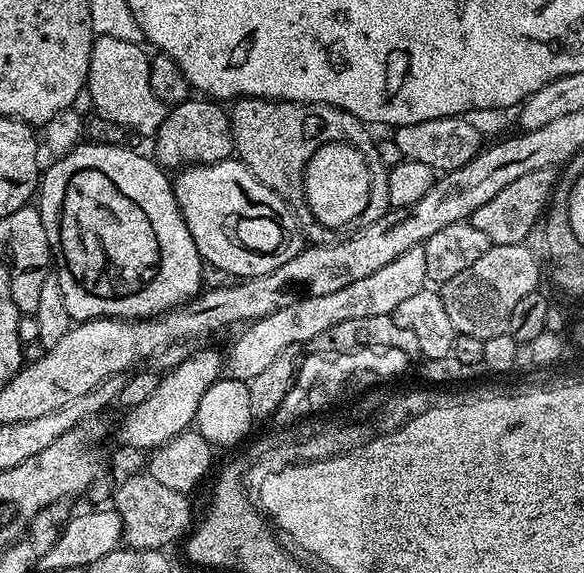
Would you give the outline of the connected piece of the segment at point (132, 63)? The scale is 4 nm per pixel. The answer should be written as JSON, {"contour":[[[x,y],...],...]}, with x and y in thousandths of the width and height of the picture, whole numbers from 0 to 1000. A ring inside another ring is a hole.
{"contour":[[[164,63],[152,96],[152,131],[147,168],[156,168],[156,183],[168,202],[207,215],[226,234],[240,232],[252,243],[264,241],[283,206],[288,185],[262,162],[255,145],[259,99],[243,77],[214,68]]]}

